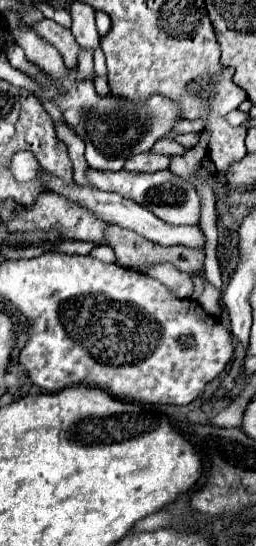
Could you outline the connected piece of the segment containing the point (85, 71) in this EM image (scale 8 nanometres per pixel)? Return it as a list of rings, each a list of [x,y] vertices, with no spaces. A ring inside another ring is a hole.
[[[81,50],[77,82],[85,82],[85,80],[93,80],[93,78],[95,78],[95,70],[93,70],[93,52]]]

